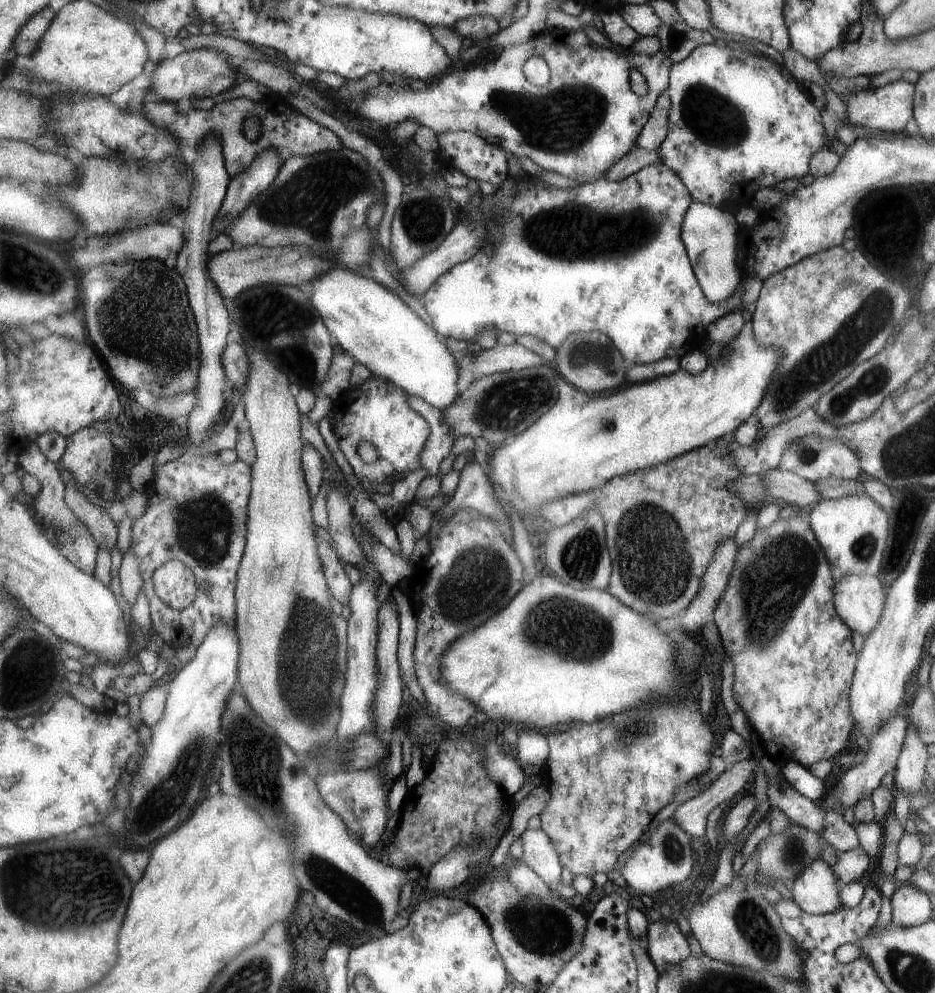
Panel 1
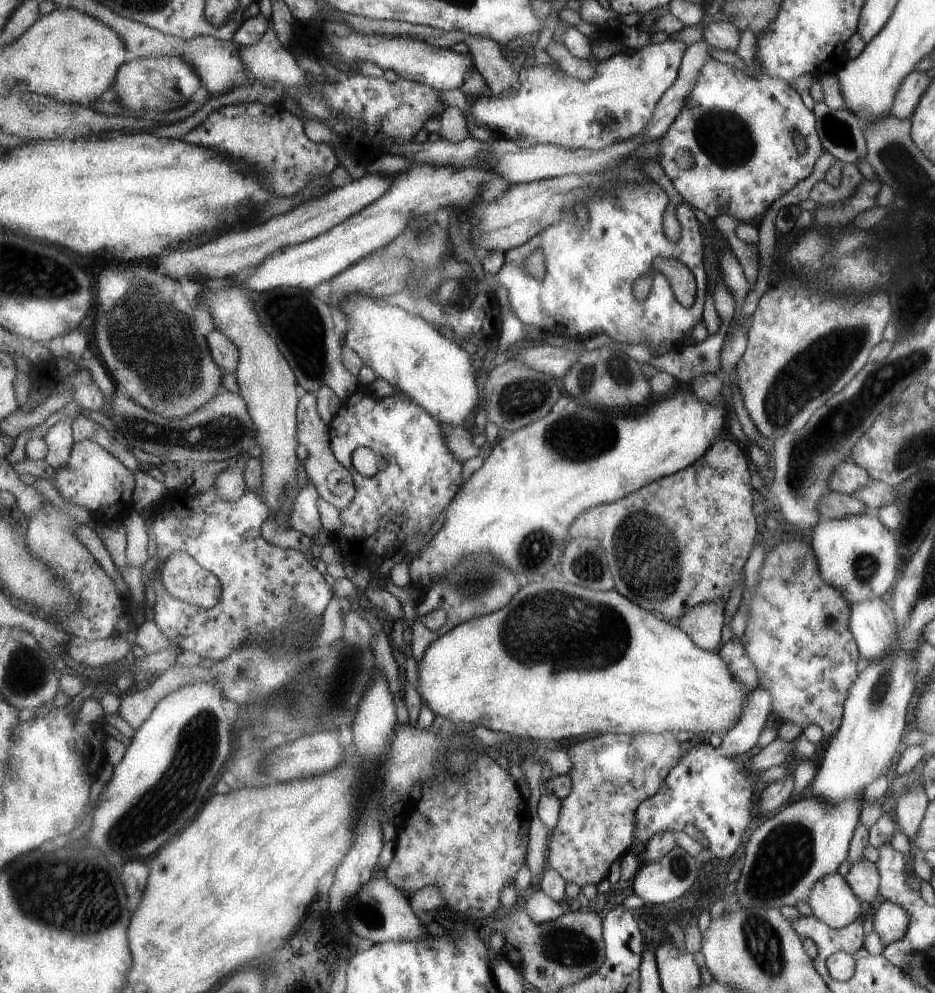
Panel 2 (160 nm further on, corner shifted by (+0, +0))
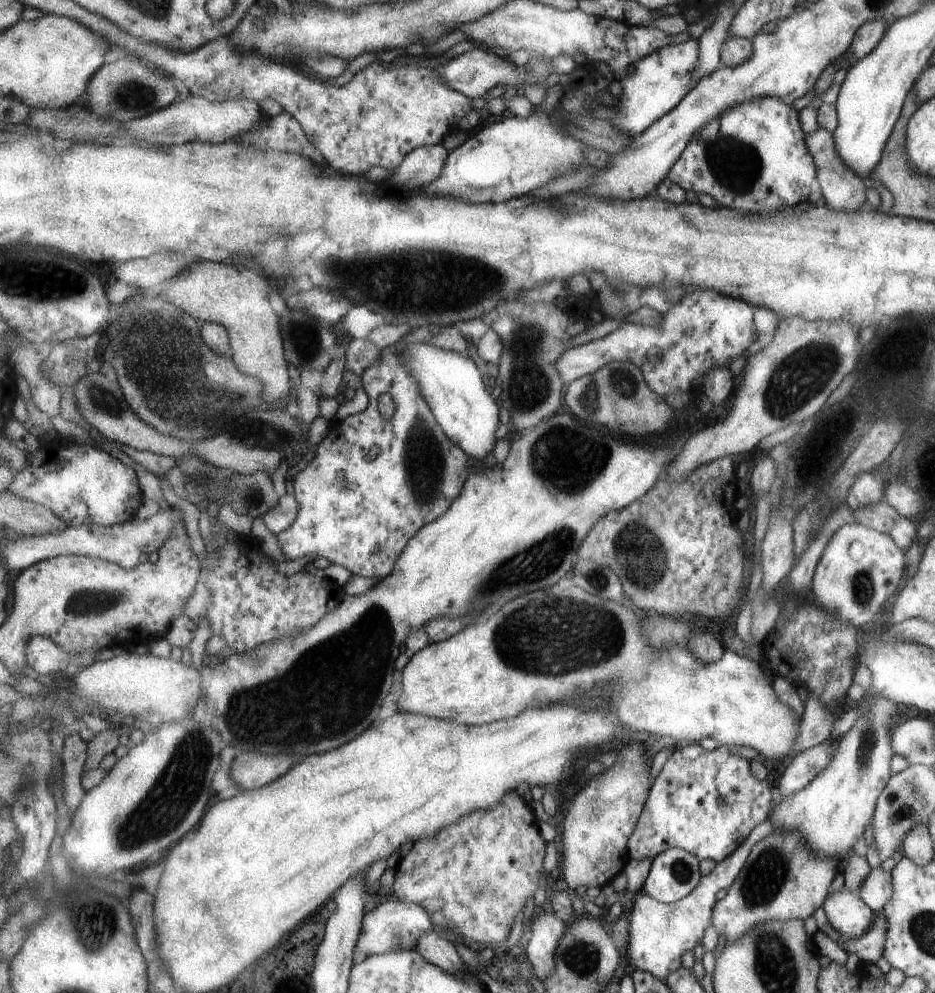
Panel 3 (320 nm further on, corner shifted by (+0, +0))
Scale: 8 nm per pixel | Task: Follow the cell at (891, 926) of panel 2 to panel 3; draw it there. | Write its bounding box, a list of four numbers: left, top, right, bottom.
[811,907,889,965]

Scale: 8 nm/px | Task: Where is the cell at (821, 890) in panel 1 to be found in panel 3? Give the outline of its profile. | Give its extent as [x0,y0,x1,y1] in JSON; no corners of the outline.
[821,886,873,939]

